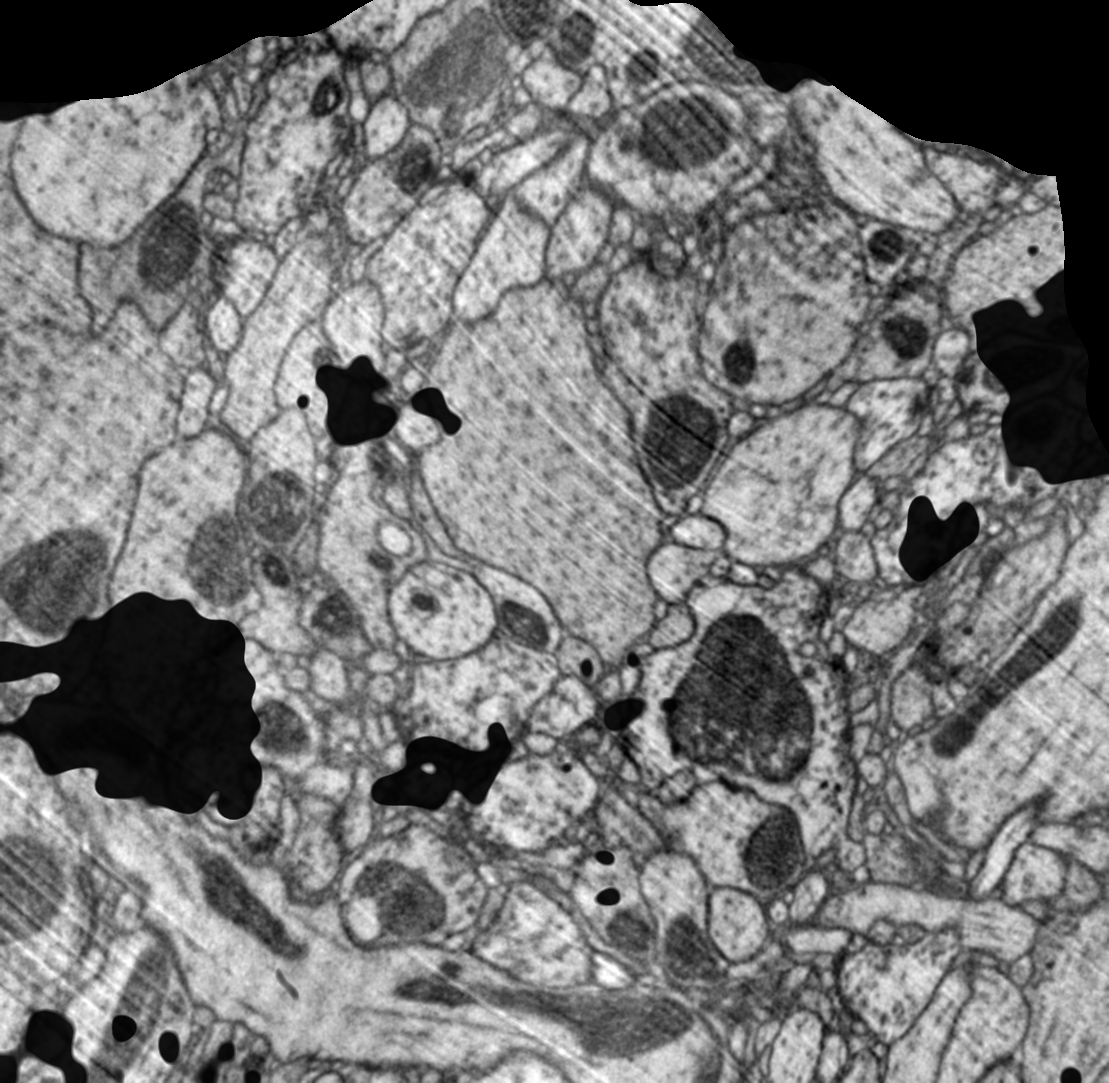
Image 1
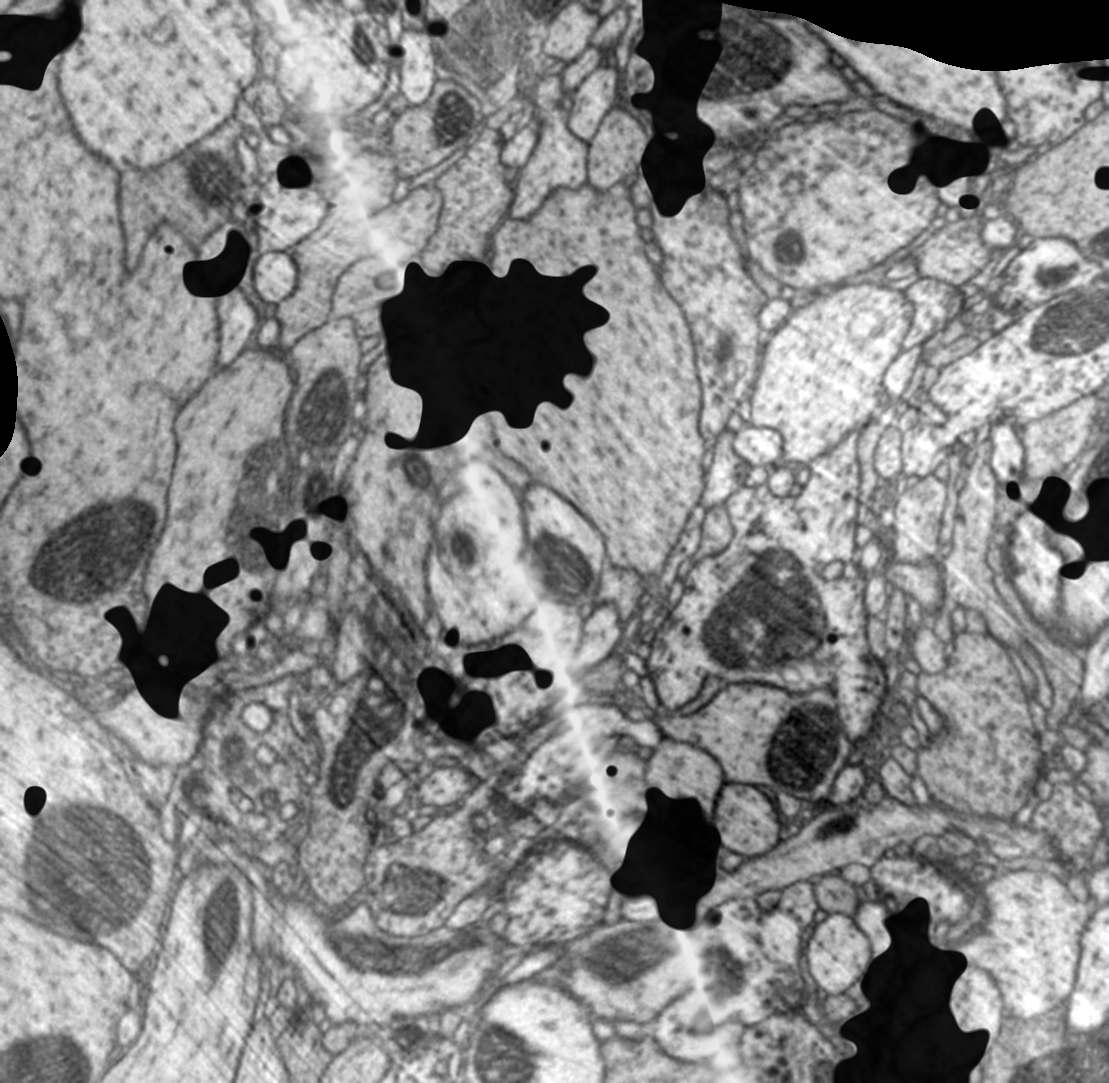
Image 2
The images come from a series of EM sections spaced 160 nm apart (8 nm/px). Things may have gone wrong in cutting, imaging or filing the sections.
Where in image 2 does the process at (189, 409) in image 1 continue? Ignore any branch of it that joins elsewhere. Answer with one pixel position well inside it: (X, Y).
(241, 322)

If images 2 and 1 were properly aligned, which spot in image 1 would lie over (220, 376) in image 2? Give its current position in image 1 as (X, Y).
(189, 423)

